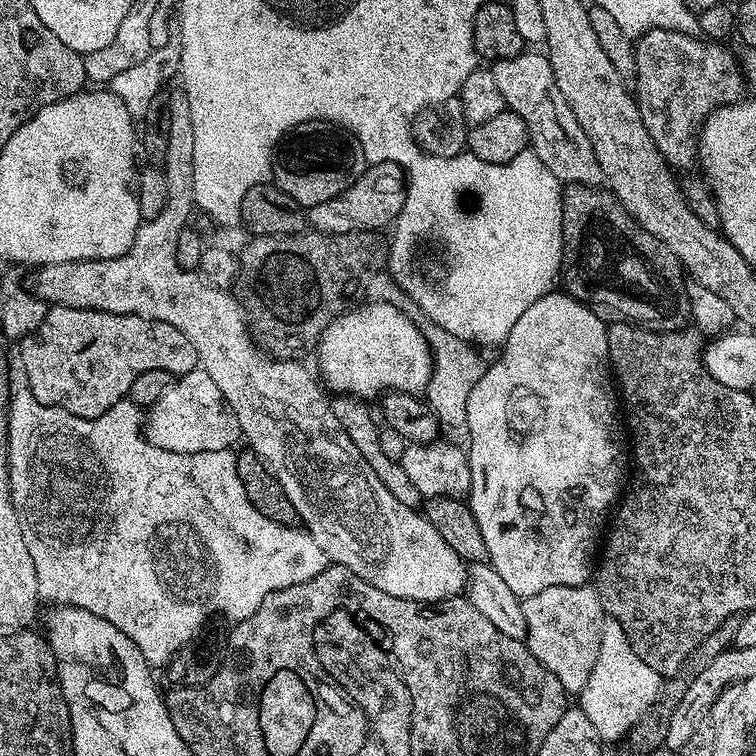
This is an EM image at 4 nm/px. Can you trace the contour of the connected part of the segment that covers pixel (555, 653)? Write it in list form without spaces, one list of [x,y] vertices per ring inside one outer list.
[[[591,583],[578,586],[550,586],[546,590],[538,590],[538,594],[530,594],[521,599],[522,614],[526,618],[526,640],[532,648],[534,658],[562,682],[564,691],[569,694],[579,694],[590,678],[590,670],[594,670],[594,662],[598,658],[598,650],[602,642],[602,630],[606,613],[600,594]]]

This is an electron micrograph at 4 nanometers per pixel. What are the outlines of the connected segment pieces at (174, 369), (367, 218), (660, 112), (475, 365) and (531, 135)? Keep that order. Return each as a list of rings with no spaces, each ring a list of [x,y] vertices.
[[[53,304],[45,311],[43,322],[34,331],[23,337],[19,344],[20,364],[24,367],[25,377],[23,376],[23,379],[26,381],[28,389],[34,394],[34,398],[38,398],[38,402],[42,402],[46,406],[61,408],[78,418],[90,418],[91,420],[106,414],[106,410],[110,410],[110,406],[114,406],[119,400],[125,399],[135,378],[145,373],[146,370],[160,370],[167,373],[169,377],[174,378],[179,374],[192,372],[198,367],[194,346],[190,346],[190,338],[186,338],[186,334],[182,334],[182,330],[174,330],[174,326],[170,326],[166,322],[151,320],[145,316],[127,316],[126,314],[114,314],[113,312],[99,312],[93,308],[71,308],[70,306]]]
[[[390,162],[368,164],[364,173],[342,194],[330,198],[330,202],[318,202],[318,206],[307,209],[306,220],[314,231],[338,235],[347,232],[373,232],[387,229],[396,215],[404,208],[406,177],[404,169]]]
[[[652,28],[635,41],[636,45],[636,78],[634,95],[640,107],[640,117],[654,138],[654,146],[664,156],[668,167],[673,170],[688,168],[698,160],[698,137],[704,126],[705,118],[723,104],[734,104],[746,92],[744,71],[741,61],[723,43],[709,42],[696,34],[684,30],[662,30]]]
[[[429,323],[427,327],[423,329],[423,334],[432,350],[432,377],[426,389],[426,403],[441,425],[463,429],[466,425],[466,402],[470,398],[470,390],[478,386],[478,378],[482,378],[486,360],[468,341],[454,338],[454,334],[434,323]]]
[[[525,50],[516,56],[505,56],[491,65],[494,82],[502,90],[505,105],[522,118],[528,127],[528,138],[531,151],[542,158],[544,165],[565,185],[581,184],[587,188],[600,188],[605,183],[604,171],[594,154],[594,146],[578,126],[574,110],[562,98],[558,82],[554,82],[554,70],[543,51]]]

